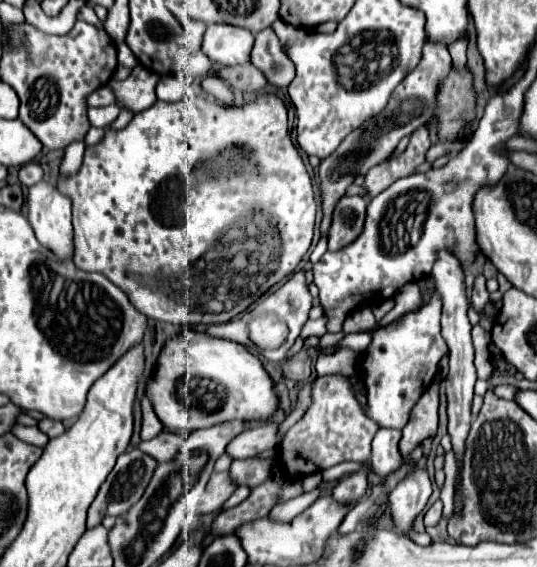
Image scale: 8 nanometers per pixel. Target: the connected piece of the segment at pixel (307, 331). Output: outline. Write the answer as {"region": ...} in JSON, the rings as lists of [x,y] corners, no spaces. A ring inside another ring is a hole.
{"region":[[[323,315],[317,320],[307,320],[305,326],[303,326],[303,330],[301,330],[301,336],[303,336],[303,338],[313,336],[313,334],[323,336],[325,332],[327,332],[327,317]]]}

